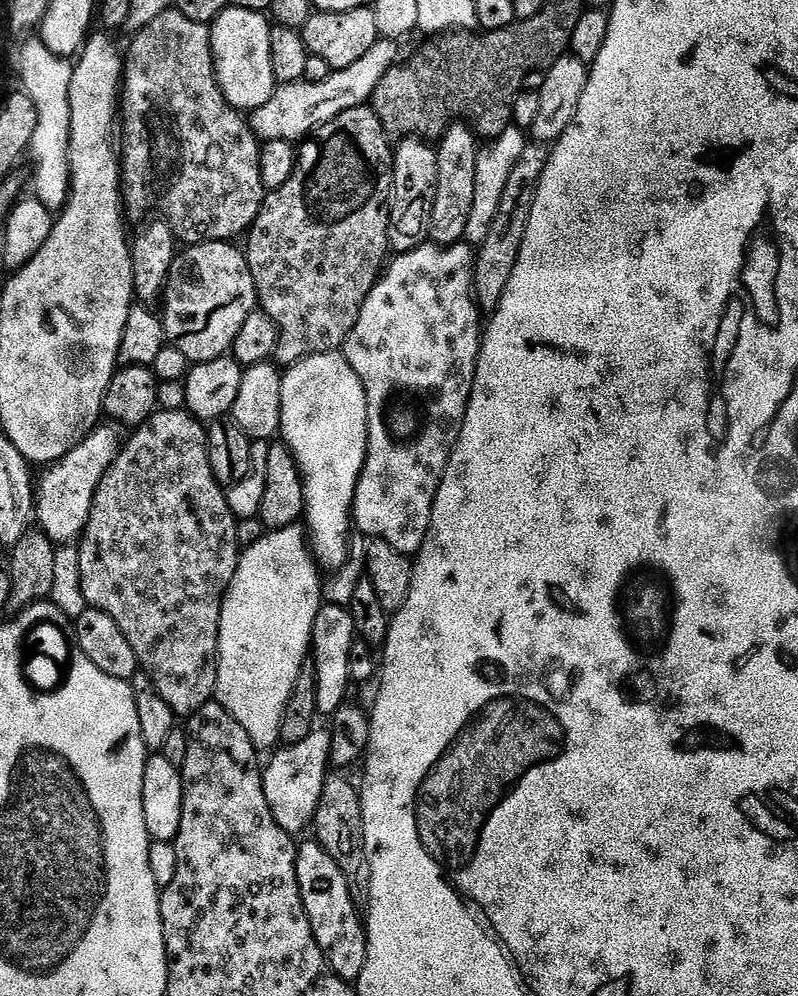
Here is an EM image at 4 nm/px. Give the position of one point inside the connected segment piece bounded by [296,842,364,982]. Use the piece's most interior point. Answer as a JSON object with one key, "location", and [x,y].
{"location":[326,912]}

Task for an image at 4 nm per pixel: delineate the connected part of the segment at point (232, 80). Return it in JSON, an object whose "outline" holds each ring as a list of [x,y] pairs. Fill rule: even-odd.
{"outline":[[[230,6],[210,28],[220,89],[228,103],[244,114],[266,106],[278,91],[278,56],[274,51],[274,28],[268,25],[268,19],[263,12]]]}

